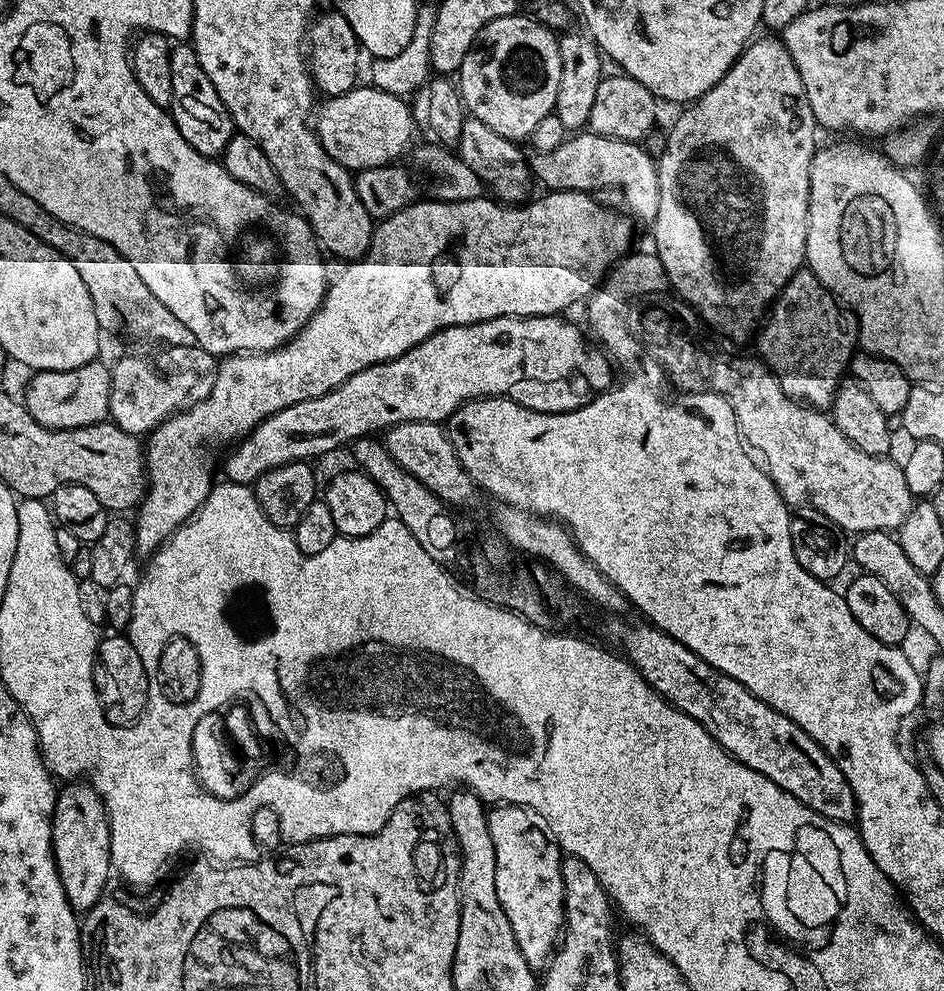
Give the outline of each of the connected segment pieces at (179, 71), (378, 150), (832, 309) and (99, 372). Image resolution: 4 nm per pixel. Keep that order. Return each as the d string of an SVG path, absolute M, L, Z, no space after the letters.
M180 42L172 48L170 54L170 74L172 75L172 103L170 115L176 129L186 138L198 154L205 158L216 158L234 135L232 116L226 110L222 98L218 98L218 90L214 90L214 82L206 78L206 70L198 62L198 54L192 49L191 43Z
M357 86L341 96L329 96L323 101L325 104L315 109L314 127L320 145L342 167L349 170L362 168L377 168L383 164L399 161L399 156L413 147L412 141L412 112L407 108L405 101L394 94L386 94L382 90L371 86Z
M810 270L795 272L780 295L771 305L772 317L764 324L760 337L756 340L759 359L776 376L784 393L792 400L799 400L805 405L827 409L836 396L836 389L842 383L840 375L849 371L852 357L858 348L858 325L855 315L843 316L838 309L838 301L824 283Z
M93 362L61 372L36 372L28 384L28 413L42 426L58 430L105 423L109 419L112 370L107 363L100 363Z

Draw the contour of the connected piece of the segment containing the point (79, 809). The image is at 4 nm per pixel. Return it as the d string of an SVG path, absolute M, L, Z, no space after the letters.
M68 782L59 789L52 815L52 853L66 898L77 913L87 913L105 895L108 874L113 871L107 811L91 783Z

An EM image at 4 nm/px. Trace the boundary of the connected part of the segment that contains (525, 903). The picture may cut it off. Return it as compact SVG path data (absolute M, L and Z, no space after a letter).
M502 804L493 807L488 813L488 825L490 838L494 838L494 886L498 890L498 902L502 902L502 910L510 922L510 930L514 930L514 938L518 942L518 950L522 950L522 958L526 958L533 970L547 969L548 961L552 959L564 931L564 870L560 848L548 830L547 822L527 806Z

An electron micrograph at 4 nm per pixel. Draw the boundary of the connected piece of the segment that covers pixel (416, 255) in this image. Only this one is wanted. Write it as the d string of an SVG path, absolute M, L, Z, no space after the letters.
M549 191L544 195L548 196L540 196L537 200L535 198L529 199L523 206L505 206L492 198L481 198L479 200L438 200L435 198L424 200L424 198L420 198L414 204L407 204L402 210L398 210L392 216L387 216L373 227L372 241L368 247L368 253L360 257L359 260L346 263L342 278L329 283L328 291L324 293L324 301L320 304L319 310L309 318L306 326L302 326L299 334L292 337L291 340L287 340L282 347L275 348L272 352L250 352L223 357L217 363L214 386L210 390L210 394L204 400L197 401L192 407L177 412L169 420L164 420L152 432L147 433L144 463L146 465L148 486L143 500L138 505L138 511L135 513L137 516L134 516L137 553L141 557L144 555L144 558L151 557L152 553L161 544L165 543L172 533L178 531L206 502L214 483L212 460L208 457L208 448L216 448L219 444L235 445L243 440L248 433L254 431L263 420L278 414L278 410L286 410L286 406L294 406L298 402L318 398L322 394L334 390L354 374L358 374L375 364L381 364L406 354L406 350L418 346L418 342L430 338L430 334L434 334L443 328L473 324L474 322L482 322L490 318L502 318L503 316L558 316L567 313L566 310L571 304L576 304L579 300L580 303L587 301L588 297L600 287L613 265L621 258L629 255L630 249L633 247L633 245L631 246L633 221L627 215L621 214L619 216L618 213L611 212L610 209L603 208L600 204L595 204L592 201L595 199L586 192Z

